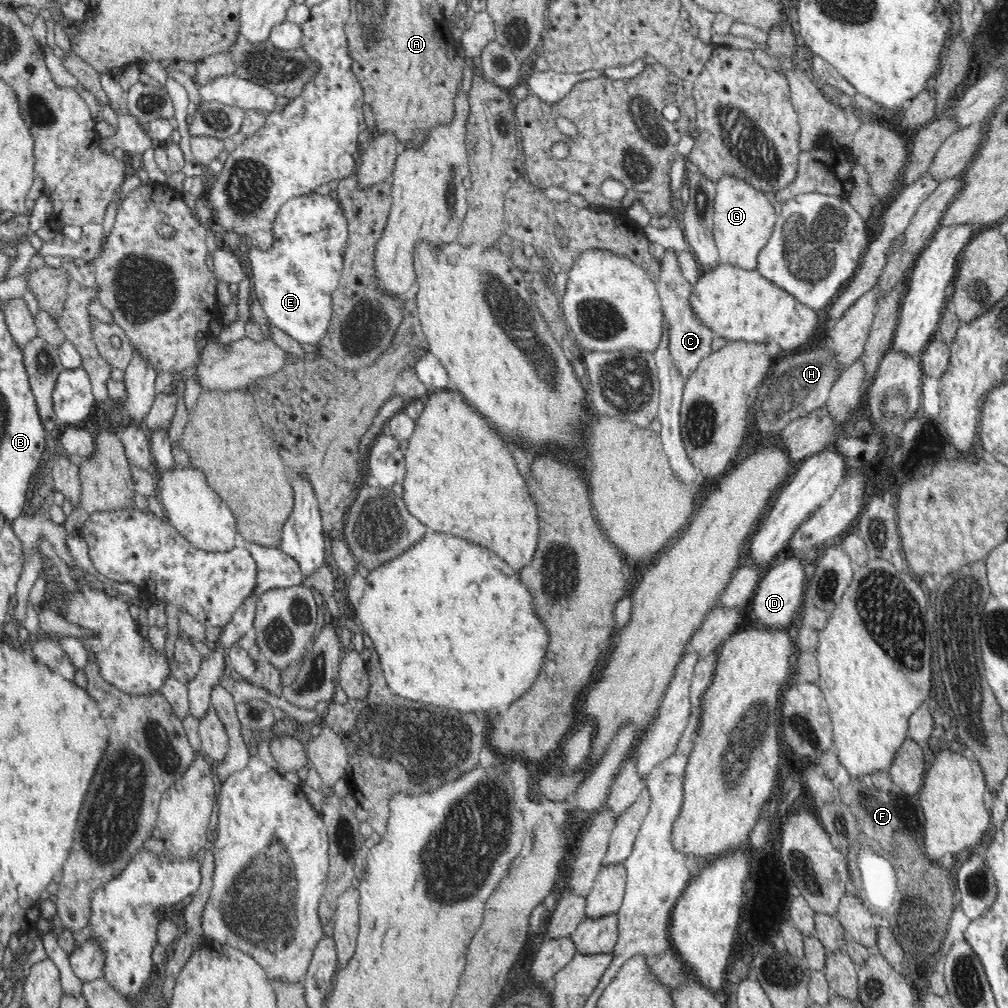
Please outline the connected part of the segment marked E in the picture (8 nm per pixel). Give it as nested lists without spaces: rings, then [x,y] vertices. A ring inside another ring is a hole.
[[[319,193],[296,196],[282,204],[272,231],[273,242],[268,250],[248,248],[256,296],[271,324],[300,344],[318,346],[328,331],[333,314],[332,295],[342,276],[343,256],[349,234],[346,215],[335,196]]]

